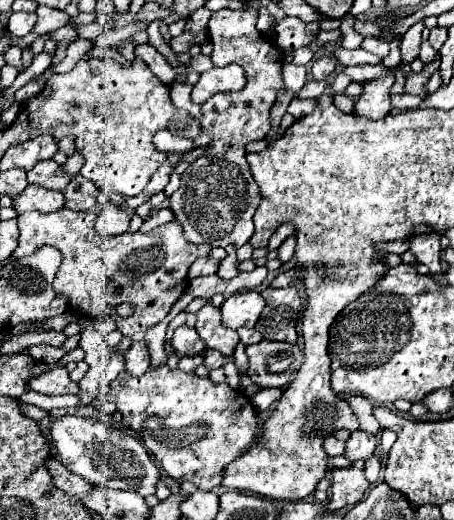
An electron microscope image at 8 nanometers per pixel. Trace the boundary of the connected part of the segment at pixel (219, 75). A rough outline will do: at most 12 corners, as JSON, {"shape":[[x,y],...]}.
{"shape":[[239,65],[213,67],[193,87],[193,103],[203,105],[217,93],[241,91]]}

